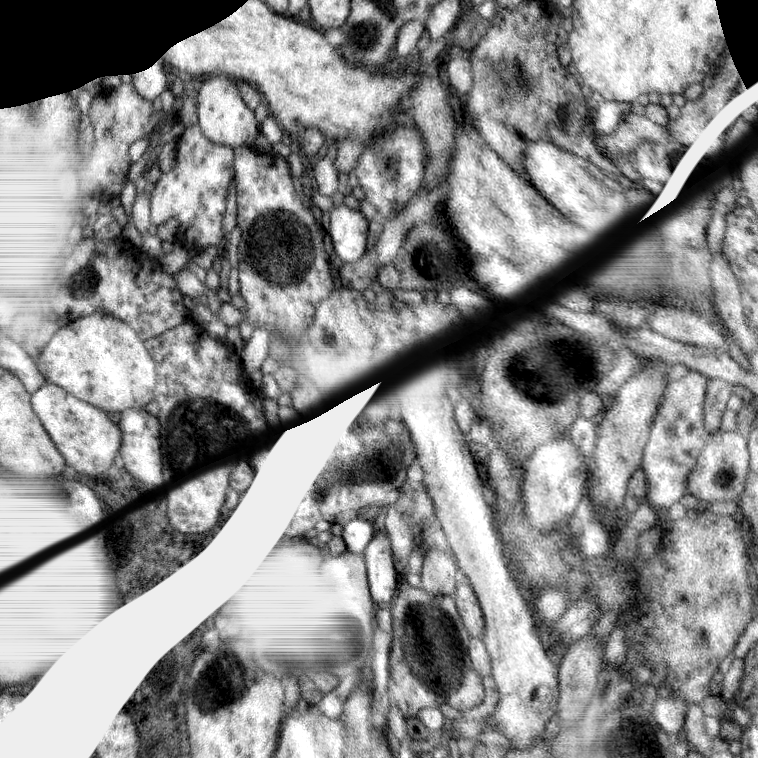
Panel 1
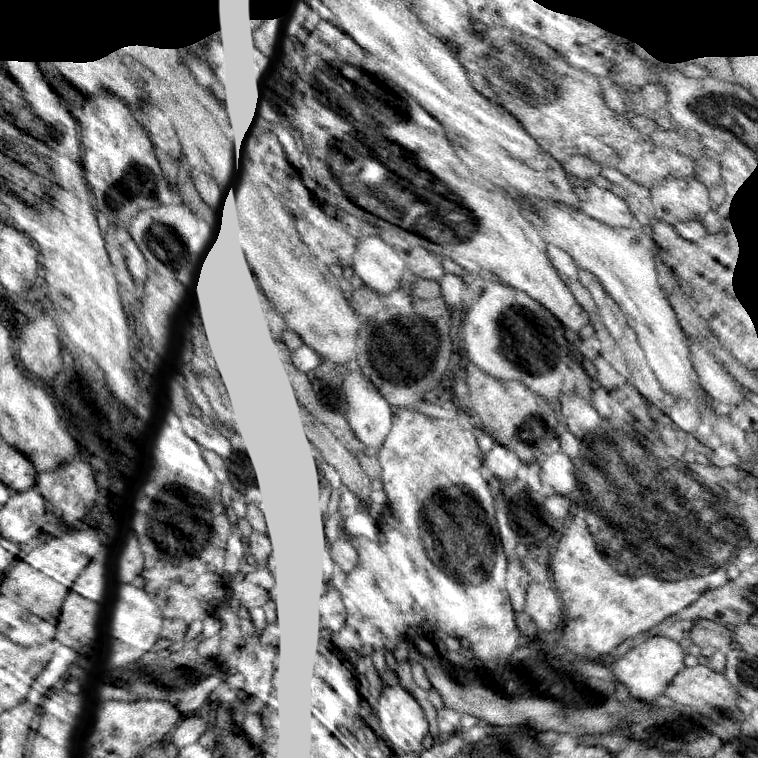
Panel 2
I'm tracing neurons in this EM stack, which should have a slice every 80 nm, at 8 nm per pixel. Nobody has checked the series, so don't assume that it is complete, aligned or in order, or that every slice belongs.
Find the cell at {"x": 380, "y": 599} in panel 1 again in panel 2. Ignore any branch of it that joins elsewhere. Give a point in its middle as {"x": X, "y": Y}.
{"x": 368, "y": 413}

